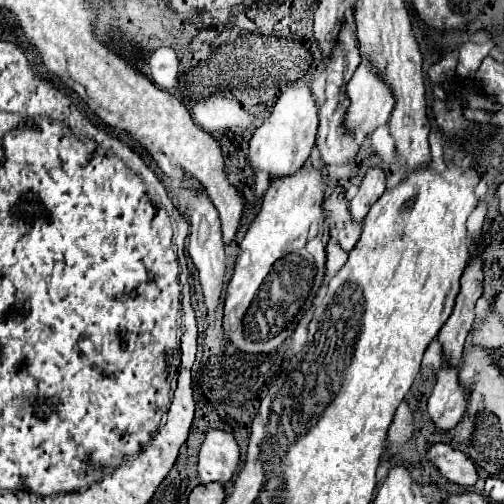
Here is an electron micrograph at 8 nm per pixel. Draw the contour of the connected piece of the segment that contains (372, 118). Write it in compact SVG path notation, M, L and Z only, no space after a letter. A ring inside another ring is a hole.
M360 65L352 75L346 87L350 107L346 111L344 127L350 135L358 131L368 137L374 129L382 127L390 119L390 111L394 107L394 95L366 65Z

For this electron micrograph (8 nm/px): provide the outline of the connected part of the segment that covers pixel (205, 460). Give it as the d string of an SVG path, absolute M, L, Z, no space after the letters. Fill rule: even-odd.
M210 429L198 453L200 481L204 485L212 481L230 481L238 469L238 457L240 449L234 435L220 429Z

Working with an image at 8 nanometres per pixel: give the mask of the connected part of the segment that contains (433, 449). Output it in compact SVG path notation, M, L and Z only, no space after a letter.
M428 443L426 457L448 481L454 481L460 485L474 485L478 479L472 461L458 449L452 449L450 445Z

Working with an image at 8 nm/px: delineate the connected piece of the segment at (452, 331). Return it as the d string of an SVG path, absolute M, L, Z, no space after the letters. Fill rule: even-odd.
M480 253L474 255L474 263L464 269L460 279L462 287L456 297L456 305L448 321L442 325L438 341L442 345L442 363L458 363L462 357L466 335L474 323L474 303L480 297L480 281L482 281L482 259Z

